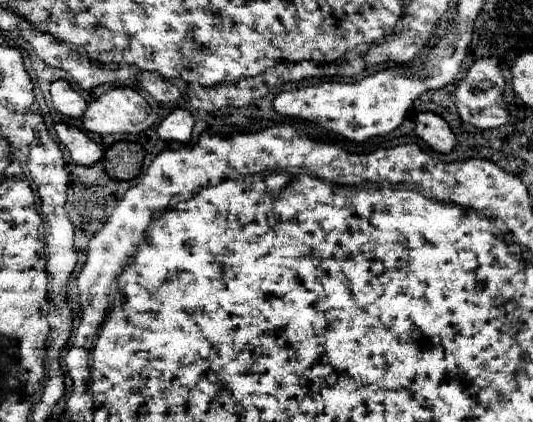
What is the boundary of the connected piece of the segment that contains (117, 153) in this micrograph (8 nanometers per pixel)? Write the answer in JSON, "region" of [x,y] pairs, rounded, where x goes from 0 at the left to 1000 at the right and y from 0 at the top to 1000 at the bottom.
{"region":[[[225,334],[199,358],[195,400],[206,424],[248,429],[263,415],[266,382],[270,382],[270,353],[263,339]]]}

